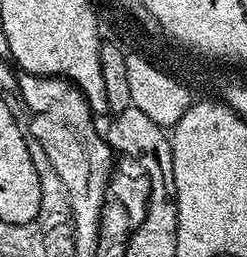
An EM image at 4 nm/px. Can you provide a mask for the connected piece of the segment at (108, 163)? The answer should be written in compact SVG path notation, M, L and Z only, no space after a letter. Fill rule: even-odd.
M24 72L17 74L17 93L21 95L29 109L31 135L35 136L35 140L39 140L39 144L43 144L43 152L47 152L51 164L55 164L55 172L59 172L59 180L63 180L63 184L67 188L73 213L73 230L100 230L101 210L110 193L111 175L115 170L115 167L113 168L115 151L105 141L105 135L99 126L97 130L96 124L93 123L95 115L89 108L89 101L67 78L38 76Z

